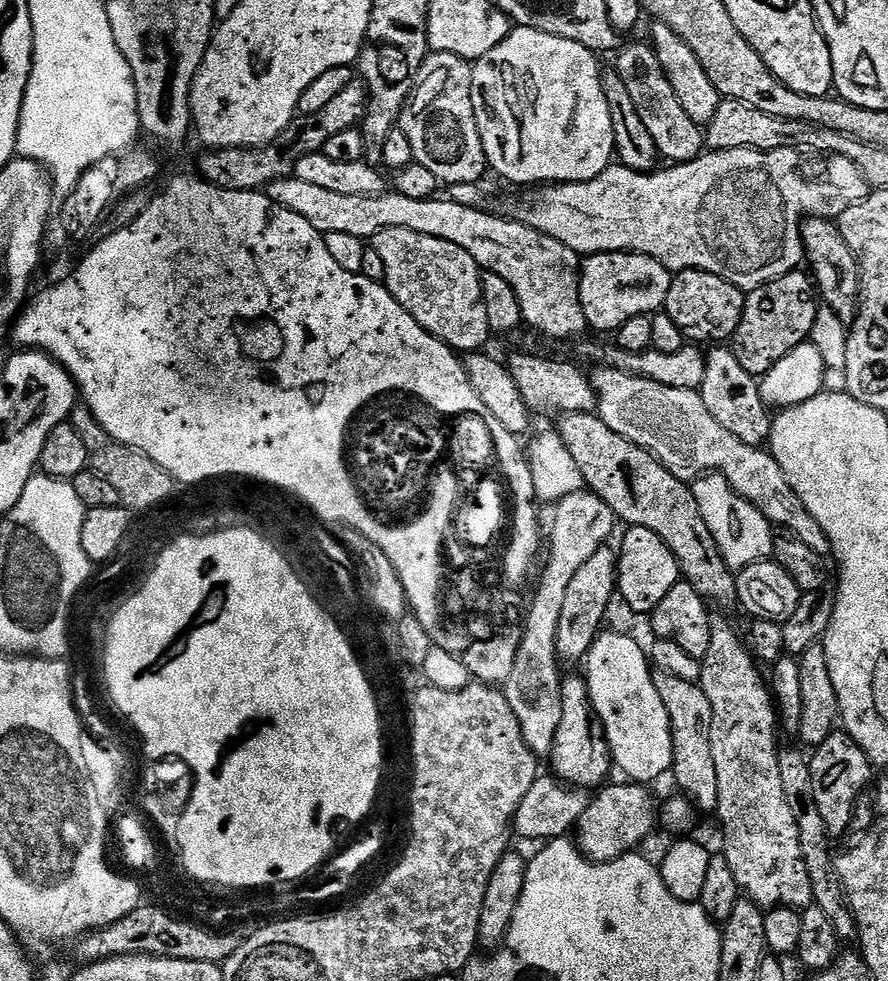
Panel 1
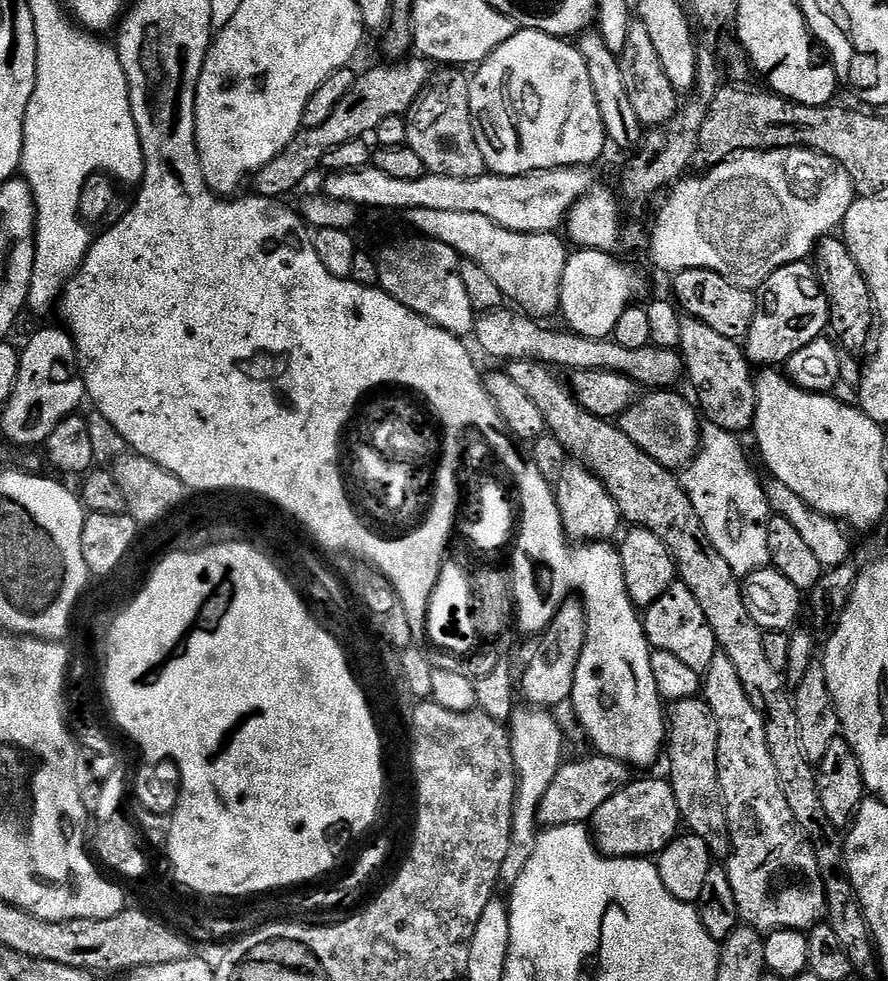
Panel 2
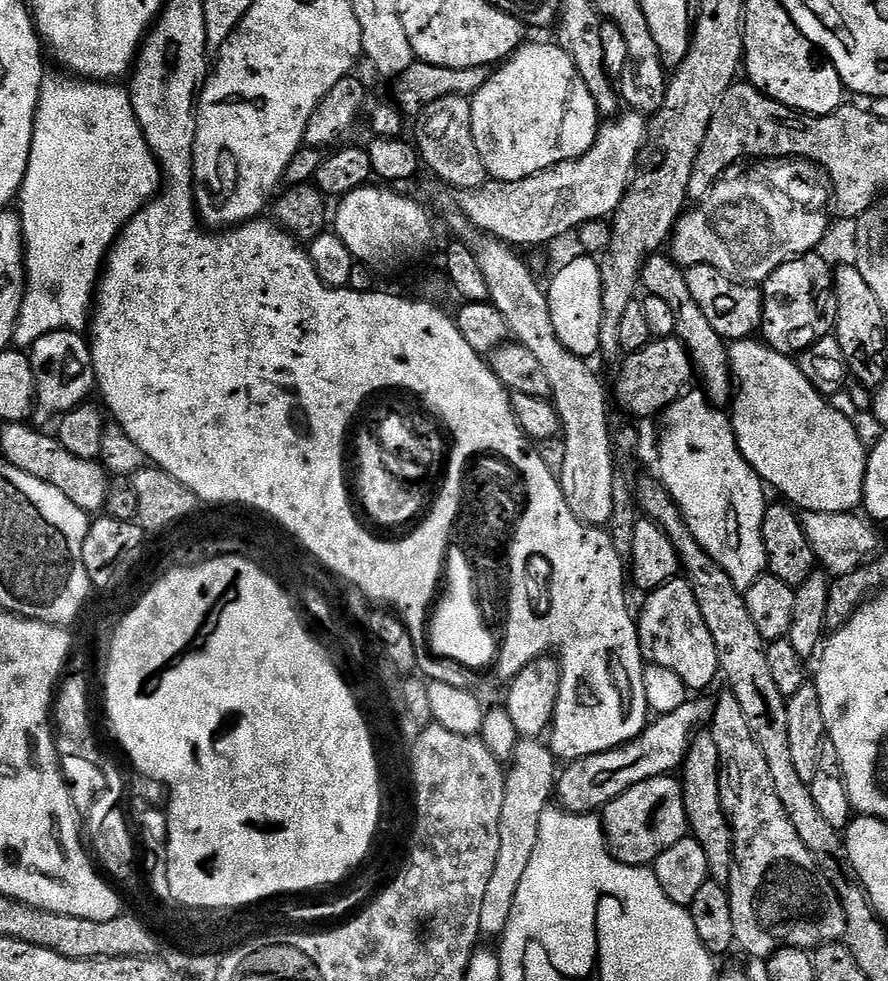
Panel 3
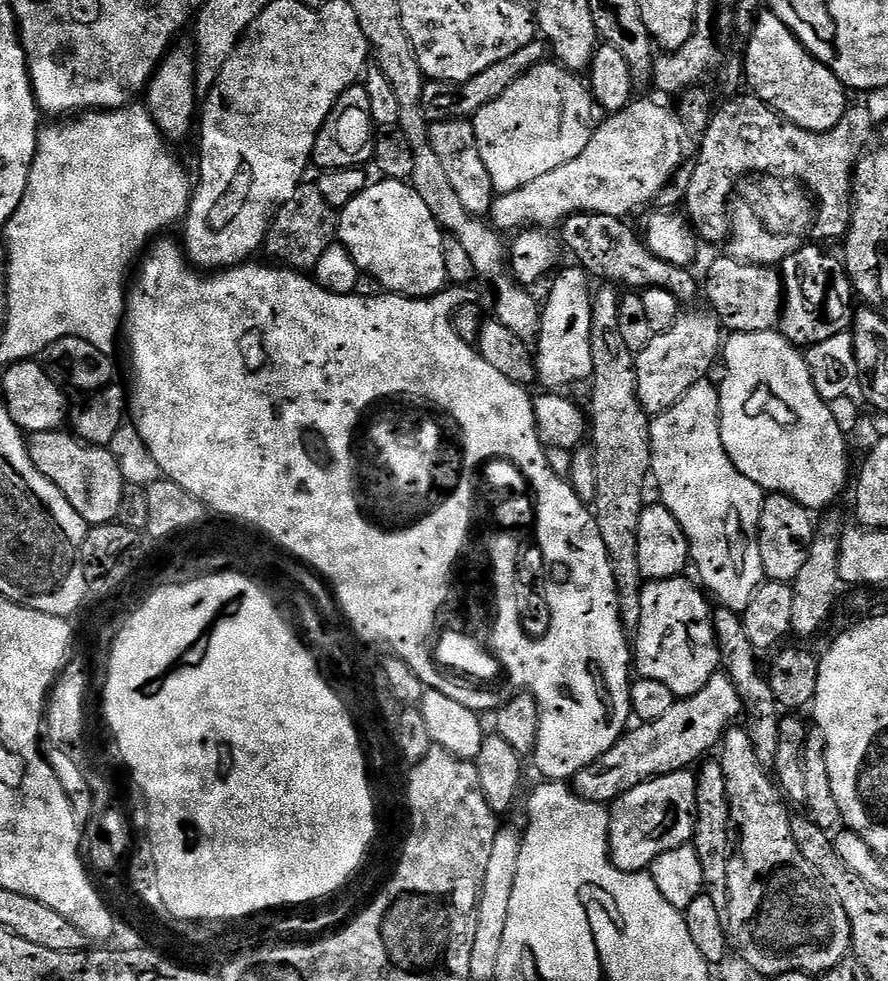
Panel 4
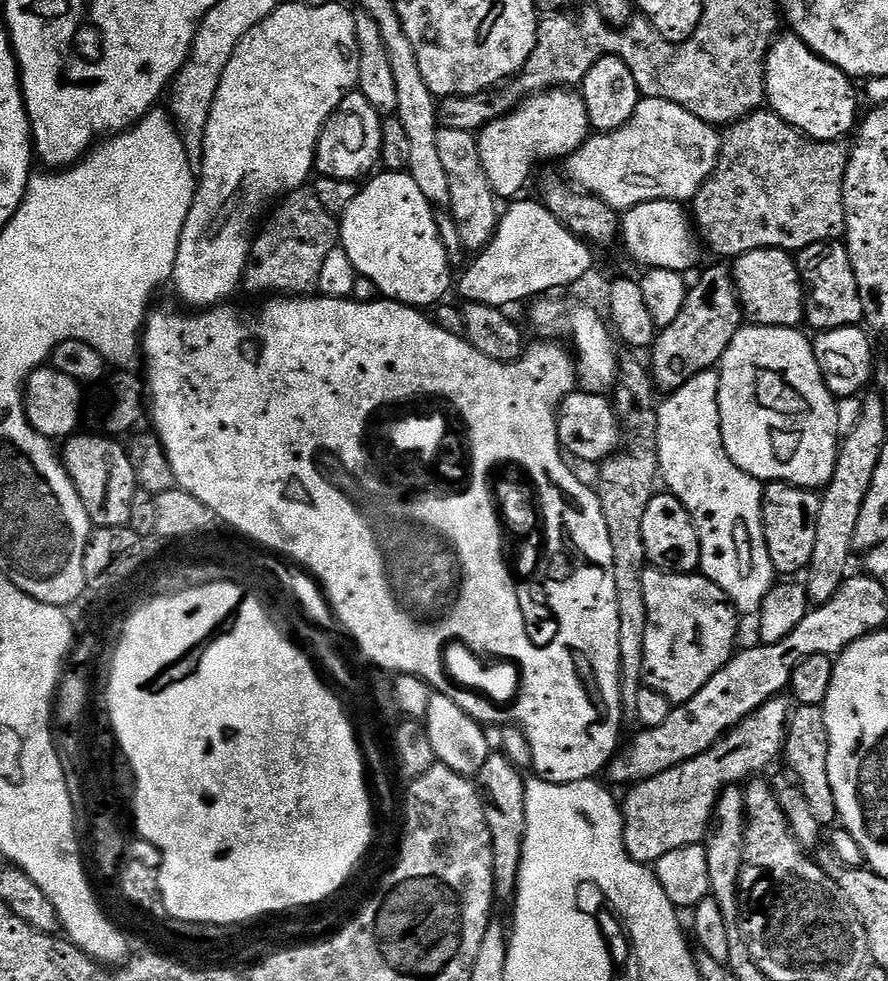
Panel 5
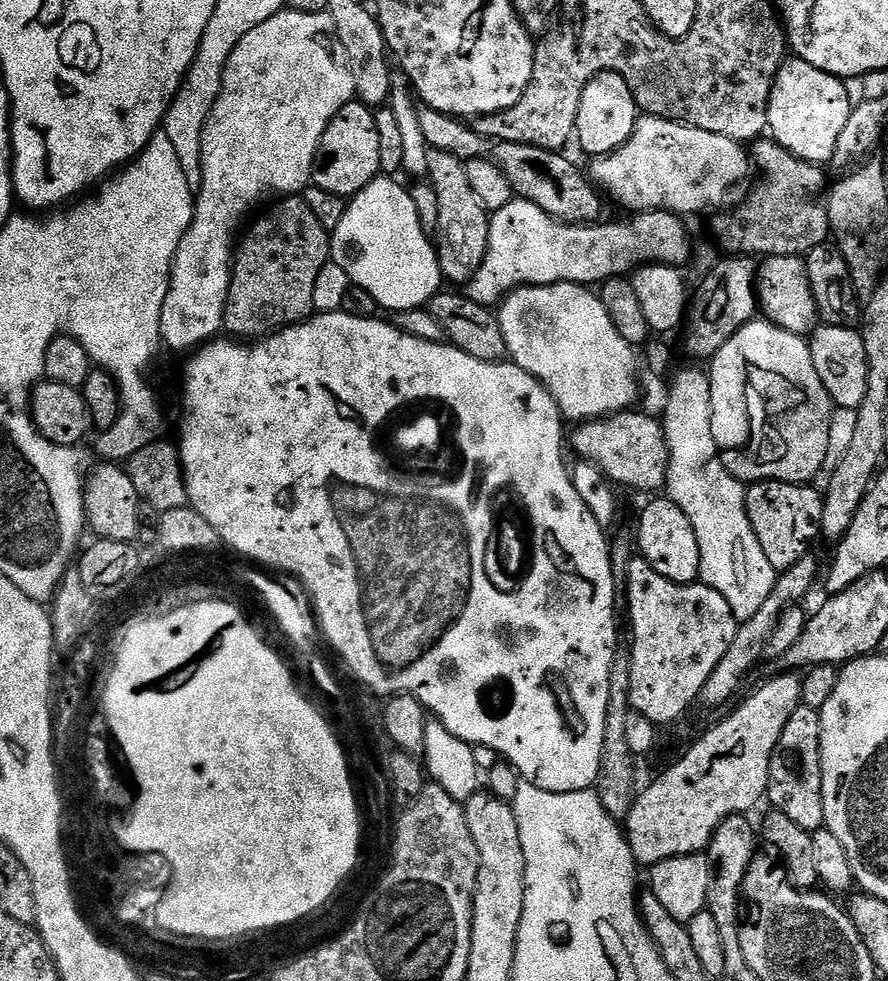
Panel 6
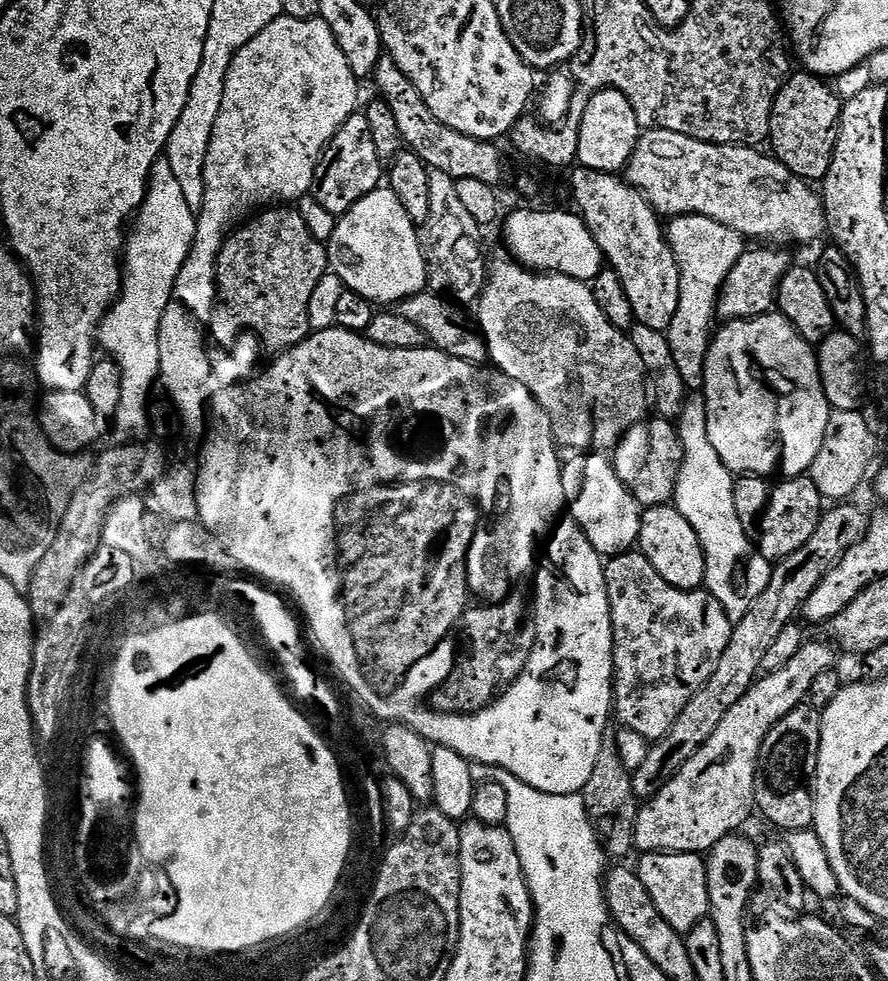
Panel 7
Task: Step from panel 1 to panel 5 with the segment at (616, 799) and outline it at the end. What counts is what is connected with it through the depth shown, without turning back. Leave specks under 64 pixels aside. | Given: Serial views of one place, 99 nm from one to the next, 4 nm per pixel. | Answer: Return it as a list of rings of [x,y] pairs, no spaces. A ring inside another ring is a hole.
[[[785,700],[766,701],[710,750],[627,789],[628,797],[622,800],[622,811],[624,845],[629,858],[652,866],[666,854],[694,846],[707,837],[716,803],[724,790],[739,785],[739,780],[747,781],[753,774],[763,773],[760,771],[770,767],[776,756],[778,760],[781,755],[790,715],[790,704]]]

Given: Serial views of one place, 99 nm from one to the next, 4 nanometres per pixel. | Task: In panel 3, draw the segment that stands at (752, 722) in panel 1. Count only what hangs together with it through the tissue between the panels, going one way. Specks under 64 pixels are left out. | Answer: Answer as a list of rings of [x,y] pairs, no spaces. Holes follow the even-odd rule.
[[[724,690],[724,693],[720,696],[720,701],[718,699],[715,701],[710,721],[710,731],[714,738],[714,743],[718,745],[718,754],[720,755],[720,797],[722,798],[724,813],[728,819],[728,825],[732,827],[732,838],[734,841],[734,867],[726,887],[730,898],[730,914],[734,914],[736,944],[739,947],[744,947],[752,956],[767,958],[783,948],[815,950],[821,948],[823,944],[835,944],[843,941],[844,931],[846,930],[846,914],[842,910],[842,902],[838,898],[834,886],[828,881],[826,874],[818,866],[818,862],[812,856],[812,852],[806,850],[802,838],[798,838],[798,830],[794,830],[794,826],[778,798],[778,790],[774,790],[774,778],[770,778],[770,766],[766,766],[766,754],[762,754],[762,750],[750,730],[750,722],[746,720],[746,714],[742,712],[742,702],[738,702],[738,698],[732,691]]]

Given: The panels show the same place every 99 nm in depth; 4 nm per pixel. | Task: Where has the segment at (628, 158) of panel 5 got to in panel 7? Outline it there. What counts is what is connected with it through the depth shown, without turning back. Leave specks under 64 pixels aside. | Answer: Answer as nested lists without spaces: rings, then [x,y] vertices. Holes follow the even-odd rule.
[[[650,128],[641,135],[640,141],[636,143],[636,149],[632,152],[632,157],[628,159],[626,165],[626,179],[633,188],[637,188],[637,190],[652,203],[652,207],[656,209],[661,217],[705,216],[706,218],[714,218],[714,222],[722,222],[728,228],[733,228],[745,238],[751,238],[751,236],[789,236],[790,239],[797,240],[800,244],[814,243],[820,235],[825,235],[826,232],[824,202],[821,193],[817,191],[817,189],[815,192],[815,190],[812,189],[815,187],[813,187],[809,181],[794,176],[786,165],[776,159],[775,155],[769,154],[767,151],[765,151],[766,153],[760,151],[764,150],[756,146],[745,146],[742,144],[711,144],[710,142],[702,142],[698,138],[690,138],[686,134],[678,134],[674,130]]]

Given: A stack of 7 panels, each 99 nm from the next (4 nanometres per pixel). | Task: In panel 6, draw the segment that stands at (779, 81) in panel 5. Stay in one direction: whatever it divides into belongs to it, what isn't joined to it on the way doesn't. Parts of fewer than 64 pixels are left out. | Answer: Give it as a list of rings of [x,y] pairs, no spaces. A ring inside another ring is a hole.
[[[803,58],[785,59],[778,70],[768,103],[768,127],[771,139],[782,145],[799,160],[821,166],[831,165],[838,138],[850,122],[854,99],[839,76],[831,76],[806,62]]]

